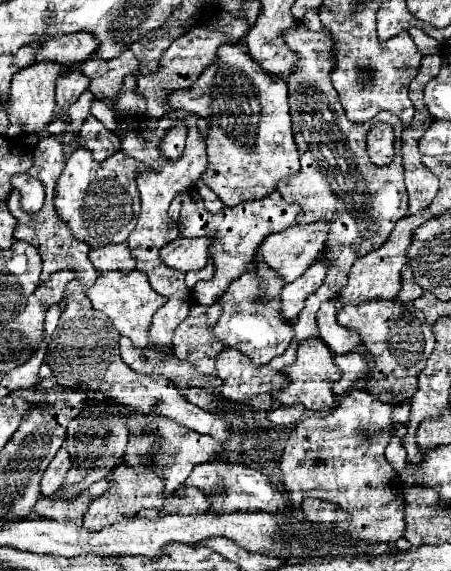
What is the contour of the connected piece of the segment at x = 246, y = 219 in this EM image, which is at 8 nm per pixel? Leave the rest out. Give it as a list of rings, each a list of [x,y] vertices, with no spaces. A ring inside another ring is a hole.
[[[274,190],[272,194],[264,196],[262,200],[242,202],[240,206],[222,208],[218,214],[210,214],[210,212],[206,212],[202,198],[196,192],[184,192],[182,194],[182,212],[184,212],[184,216],[180,216],[178,226],[186,238],[194,238],[194,236],[214,238],[214,244],[210,248],[210,258],[214,260],[214,278],[200,280],[194,286],[196,302],[212,304],[212,302],[218,302],[220,296],[224,296],[230,280],[242,276],[250,268],[262,240],[274,232],[290,228],[296,222],[302,208],[300,208],[300,204],[294,204],[294,202],[286,204],[282,194],[278,190]],[[182,220],[184,220],[184,224],[182,224]],[[182,226],[184,226],[184,230],[182,230]]]

